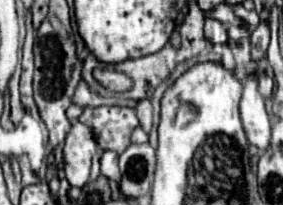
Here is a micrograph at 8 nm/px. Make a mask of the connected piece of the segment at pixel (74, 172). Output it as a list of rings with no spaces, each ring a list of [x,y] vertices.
[[[80,121],[72,123],[72,129],[64,145],[64,171],[72,187],[84,187],[90,179],[92,155],[98,151],[92,131]]]

